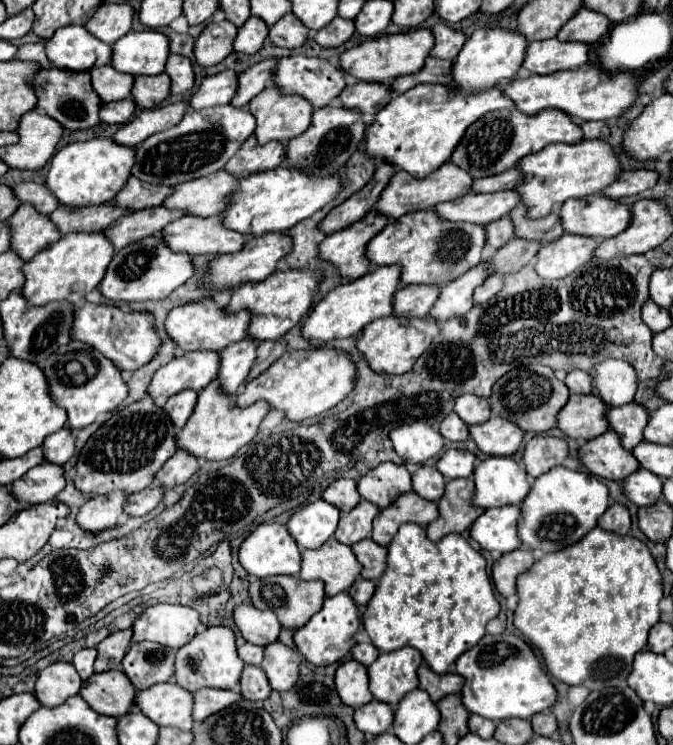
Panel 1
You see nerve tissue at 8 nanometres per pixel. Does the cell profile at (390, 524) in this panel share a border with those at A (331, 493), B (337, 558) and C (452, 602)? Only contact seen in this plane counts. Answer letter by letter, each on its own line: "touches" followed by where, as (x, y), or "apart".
A: apart
B: apart
C: touches (400, 527)

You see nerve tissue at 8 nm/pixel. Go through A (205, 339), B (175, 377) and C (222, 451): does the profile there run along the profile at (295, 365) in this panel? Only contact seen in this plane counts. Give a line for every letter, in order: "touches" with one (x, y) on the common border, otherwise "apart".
A: apart
B: apart
C: touches (251, 404)

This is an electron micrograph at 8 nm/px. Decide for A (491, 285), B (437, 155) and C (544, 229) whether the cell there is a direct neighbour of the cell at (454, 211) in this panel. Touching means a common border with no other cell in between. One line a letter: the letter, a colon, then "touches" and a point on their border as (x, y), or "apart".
A: apart
B: apart
C: touches (512, 208)

